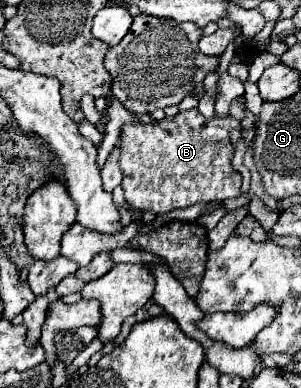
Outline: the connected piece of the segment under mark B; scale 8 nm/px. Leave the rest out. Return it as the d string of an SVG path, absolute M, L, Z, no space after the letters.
M198 109L180 111L176 117L164 117L156 125L122 125L118 147L122 149L122 189L129 208L160 214L200 201L226 201L238 197L242 177L230 165L234 155L230 143L232 129L240 129L240 121L232 117L220 119L218 115L206 121Z

